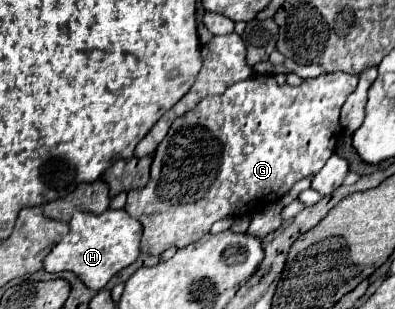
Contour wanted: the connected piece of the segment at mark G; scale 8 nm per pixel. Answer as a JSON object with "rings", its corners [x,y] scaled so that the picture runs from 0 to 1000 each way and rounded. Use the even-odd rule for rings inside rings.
{"rings":[[[641,236],[630,256],[580,282],[565,307],[529,307],[494,353],[448,379],[387,502],[372,605],[322,631],[316,683],[362,728],[357,819],[408,825],[428,799],[473,799],[529,754],[544,715],[580,696],[641,696],[716,638],[757,579],[813,553],[848,489],[863,437],[858,366],[878,307],[904,282],[904,262],[884,236],[833,236],[737,282],[701,275],[691,243]]]}

